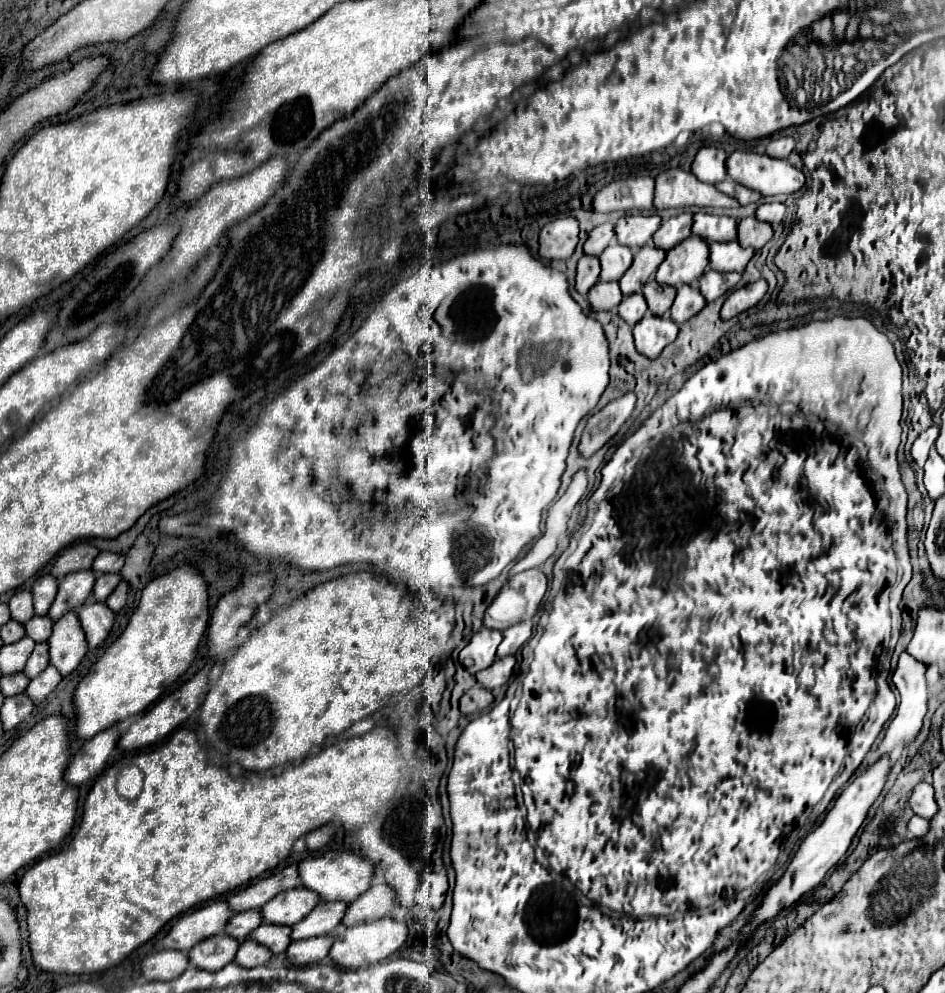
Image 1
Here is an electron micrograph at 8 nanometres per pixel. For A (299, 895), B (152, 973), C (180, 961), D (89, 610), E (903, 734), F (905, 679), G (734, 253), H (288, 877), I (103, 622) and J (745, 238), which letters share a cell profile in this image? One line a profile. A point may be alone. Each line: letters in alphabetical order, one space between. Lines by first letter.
A
B C
D I
E F
G
H
J

